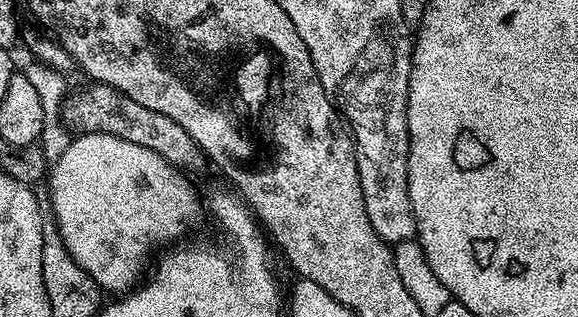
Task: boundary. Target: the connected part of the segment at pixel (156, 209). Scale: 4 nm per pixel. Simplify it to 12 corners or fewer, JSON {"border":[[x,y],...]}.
{"border":[[80,134],[45,178],[63,247],[119,296],[199,218],[184,171]]}

